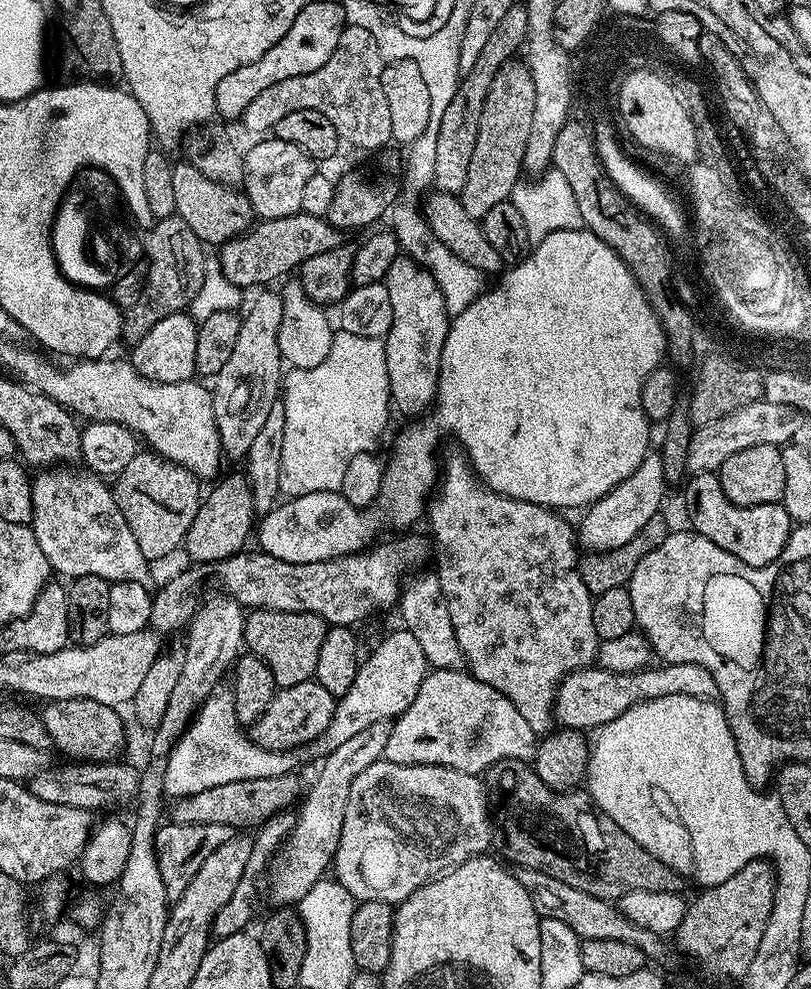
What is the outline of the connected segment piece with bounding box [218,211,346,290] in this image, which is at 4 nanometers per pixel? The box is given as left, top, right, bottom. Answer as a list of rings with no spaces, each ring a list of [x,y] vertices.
[[[299,211],[286,218],[260,220],[238,238],[227,240],[219,249],[218,259],[220,268],[230,283],[241,290],[247,290],[255,284],[271,285],[268,284],[271,280],[295,273],[300,264],[306,262],[306,258],[314,258],[314,254],[336,248],[345,243],[345,240],[345,233],[329,224],[325,217]]]

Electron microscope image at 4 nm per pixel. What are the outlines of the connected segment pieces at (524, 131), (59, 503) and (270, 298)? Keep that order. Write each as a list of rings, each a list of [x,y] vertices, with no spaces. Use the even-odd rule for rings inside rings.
[[[513,58],[507,60],[498,70],[498,74],[494,74],[494,82],[490,82],[490,91],[486,93],[486,102],[482,102],[482,118],[478,122],[478,138],[474,142],[474,155],[470,158],[470,170],[466,173],[466,186],[462,186],[462,190],[458,193],[462,206],[466,206],[466,214],[470,214],[470,218],[483,221],[484,216],[490,214],[491,208],[498,206],[498,202],[509,199],[512,191],[516,189],[516,185],[521,183],[526,141],[530,138],[530,126],[532,123],[534,123],[534,78],[523,59]]]
[[[52,466],[47,470],[37,471],[37,476],[31,477],[30,527],[38,546],[42,546],[42,554],[46,554],[46,562],[50,562],[53,573],[61,572],[62,575],[68,576],[67,578],[94,574],[109,582],[133,580],[148,584],[150,562],[142,554],[142,546],[138,546],[138,538],[134,538],[134,530],[130,530],[122,510],[118,510],[118,502],[114,498],[112,488],[104,485],[107,483],[101,477],[74,467],[76,466]]]
[[[272,290],[261,291],[264,293],[249,306],[248,313],[243,313],[238,330],[238,342],[234,342],[234,351],[210,384],[216,429],[220,435],[220,446],[225,457],[247,457],[250,442],[254,442],[258,430],[262,430],[262,425],[266,423],[270,410],[277,404],[282,392],[282,361],[278,350],[278,326],[282,326],[284,298],[279,291],[268,291]]]

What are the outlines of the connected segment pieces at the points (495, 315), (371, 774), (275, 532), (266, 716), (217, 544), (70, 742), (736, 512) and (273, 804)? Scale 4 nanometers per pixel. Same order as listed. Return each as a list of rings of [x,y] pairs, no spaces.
[[[578,227],[551,232],[549,236],[538,241],[519,263],[509,268],[512,269],[508,273],[505,271],[499,277],[501,280],[497,288],[489,287],[473,304],[467,306],[466,310],[451,317],[446,334],[446,346],[442,346],[440,377],[436,387],[434,407],[430,412],[432,420],[421,419],[419,422],[405,423],[408,425],[396,436],[392,457],[386,460],[384,481],[378,497],[379,503],[381,505],[384,503],[385,510],[392,515],[392,520],[396,524],[412,524],[419,516],[421,519],[425,515],[426,505],[438,483],[436,447],[440,444],[440,432],[449,432],[461,444],[457,445],[466,453],[468,463],[471,464],[476,475],[498,494],[515,500],[529,500],[531,504],[541,504],[543,508],[553,510],[587,509],[589,504],[600,500],[607,492],[614,490],[614,486],[630,478],[630,474],[638,470],[644,457],[649,455],[650,421],[648,415],[642,410],[642,386],[653,370],[661,367],[663,360],[660,359],[665,359],[668,343],[654,310],[648,305],[640,283],[633,278],[626,262],[613,248],[606,246],[602,238],[598,238],[593,232],[583,227]]]
[[[386,759],[375,760],[358,778],[354,778],[354,786],[350,786],[350,798],[346,802],[346,818],[342,818],[342,838],[338,838],[338,850],[334,861],[334,879],[346,888],[354,900],[381,900],[393,906],[399,906],[414,890],[423,884],[429,884],[438,876],[457,868],[475,856],[485,855],[492,844],[492,816],[488,813],[488,792],[484,789],[483,779],[480,776],[471,776],[462,770],[447,768],[441,764],[395,764]]]
[[[340,491],[293,496],[277,503],[272,511],[263,513],[258,524],[258,548],[274,558],[282,558],[282,562],[295,564],[322,562],[349,556],[351,552],[362,552],[366,548],[364,535],[368,532],[368,520],[364,515]]]
[[[315,679],[279,689],[267,710],[251,725],[250,739],[271,752],[300,750],[303,744],[308,744],[311,740],[319,741],[323,737],[334,718],[336,702],[337,697],[332,696],[326,686],[316,683]]]
[[[237,470],[233,476],[221,475],[212,486],[213,488],[209,492],[207,489],[206,495],[201,499],[198,514],[194,514],[194,522],[190,522],[190,530],[182,545],[183,551],[188,551],[188,556],[192,559],[189,561],[192,562],[225,560],[245,551],[247,544],[244,543],[251,532],[253,535],[254,525],[258,520],[252,488],[243,471]]]
[[[70,698],[69,700],[49,700],[43,705],[44,709],[39,709],[38,715],[42,726],[46,726],[46,734],[51,747],[57,748],[60,752],[65,752],[65,757],[73,758],[82,762],[108,762],[120,752],[120,747],[124,744],[124,720],[119,715],[117,709],[106,706],[102,702],[94,702],[90,698]]]
[[[716,472],[689,475],[682,491],[684,508],[688,511],[689,522],[692,523],[689,524],[691,531],[702,534],[702,538],[710,538],[710,542],[714,542],[714,546],[722,546],[726,554],[734,554],[734,558],[755,568],[774,562],[774,558],[782,554],[794,527],[794,521],[784,509],[783,503],[738,506],[730,502],[730,498],[726,498]]]
[[[296,774],[222,782],[222,786],[210,786],[210,790],[173,799],[170,820],[173,824],[190,826],[208,826],[210,822],[215,822],[218,826],[230,826],[234,830],[256,830],[279,812],[289,811],[293,807],[291,804],[295,805],[301,796],[302,784],[300,788]]]

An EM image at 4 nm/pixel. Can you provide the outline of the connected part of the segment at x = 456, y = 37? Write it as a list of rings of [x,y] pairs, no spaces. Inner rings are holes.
[[[383,11],[376,15],[376,22],[364,22],[364,28],[374,34],[374,42],[378,42],[378,50],[386,62],[394,60],[412,60],[422,70],[422,79],[430,93],[430,123],[442,126],[442,120],[436,116],[446,114],[446,106],[450,106],[450,98],[454,98],[456,86],[462,75],[460,71],[460,28],[441,28],[429,37],[415,37],[411,30],[399,28],[399,23],[389,22]]]

